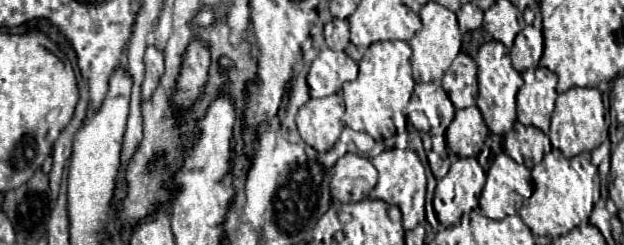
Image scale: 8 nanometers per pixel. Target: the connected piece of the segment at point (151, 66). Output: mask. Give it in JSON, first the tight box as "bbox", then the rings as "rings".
{"bbox":[141,43,163,99],"rings":[[[149,43],[147,51],[145,51],[145,79],[141,85],[143,99],[149,99],[149,95],[157,87],[161,75],[163,75],[163,51],[159,51],[153,43]]]}

